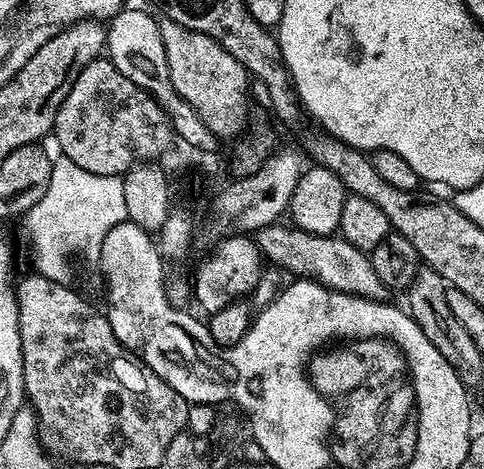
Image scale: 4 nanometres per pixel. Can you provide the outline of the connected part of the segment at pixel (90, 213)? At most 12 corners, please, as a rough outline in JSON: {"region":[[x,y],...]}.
{"region":[[58,155],[23,217],[36,275],[72,285],[127,219],[122,177]]}

